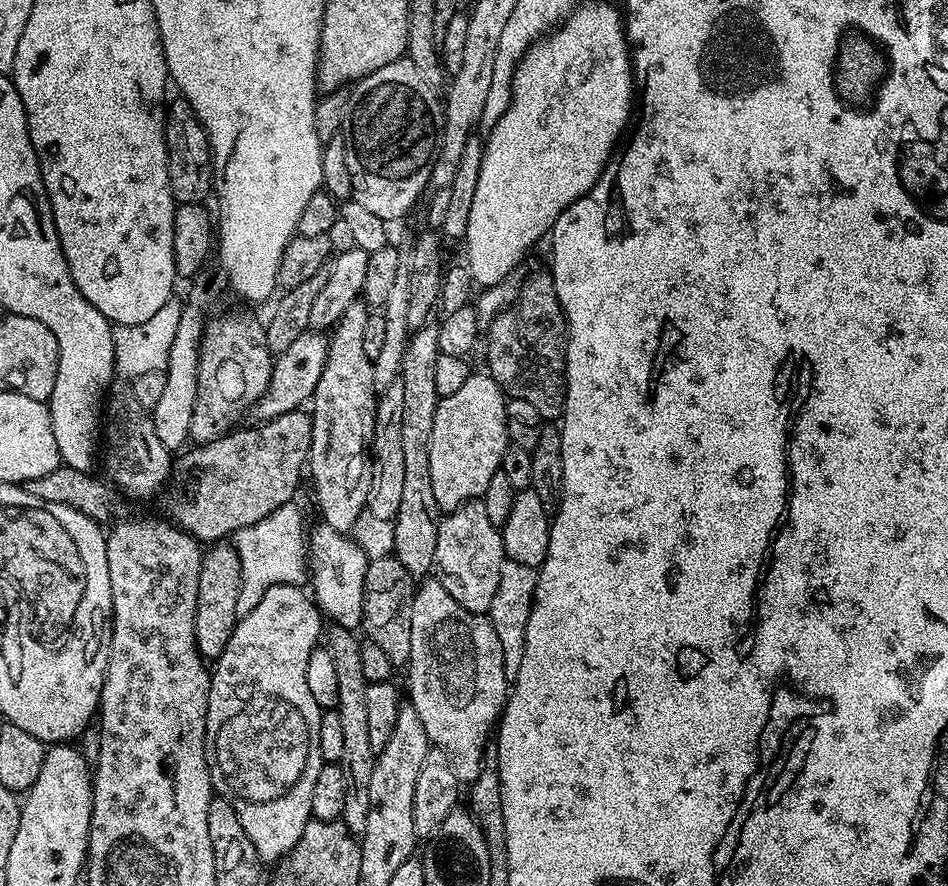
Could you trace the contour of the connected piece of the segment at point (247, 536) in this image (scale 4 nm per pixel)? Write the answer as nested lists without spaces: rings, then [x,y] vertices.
[[[293,502],[284,504],[278,510],[269,514],[266,518],[258,521],[257,524],[251,524],[248,528],[243,528],[235,533],[234,551],[240,560],[240,589],[238,590],[238,606],[236,607],[237,617],[250,614],[254,606],[262,598],[262,594],[271,586],[271,584],[290,584],[297,578],[296,576],[296,555],[300,550],[305,549],[306,528],[304,532],[304,516],[300,513],[299,503]]]

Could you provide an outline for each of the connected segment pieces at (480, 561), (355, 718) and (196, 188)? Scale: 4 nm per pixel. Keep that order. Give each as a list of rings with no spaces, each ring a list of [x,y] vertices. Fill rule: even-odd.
[[[469,502],[447,513],[436,525],[434,568],[442,586],[466,610],[487,613],[494,602],[494,590],[498,590],[498,574],[502,574],[505,560],[504,537],[501,529],[486,518],[483,503]],[[440,571],[440,572],[439,572]]]
[[[336,626],[331,630],[330,651],[334,658],[334,671],[338,674],[338,711],[342,722],[342,758],[338,762],[345,779],[342,823],[353,837],[360,838],[366,830],[366,814],[370,810],[370,774],[374,774],[376,765],[370,734],[366,731],[366,690],[369,683],[362,674],[361,641],[355,640],[349,629]]]
[[[182,98],[169,103],[164,117],[164,141],[168,151],[168,173],[172,196],[177,205],[204,204],[214,192],[214,161],[208,144],[206,130],[200,124],[196,112]]]

